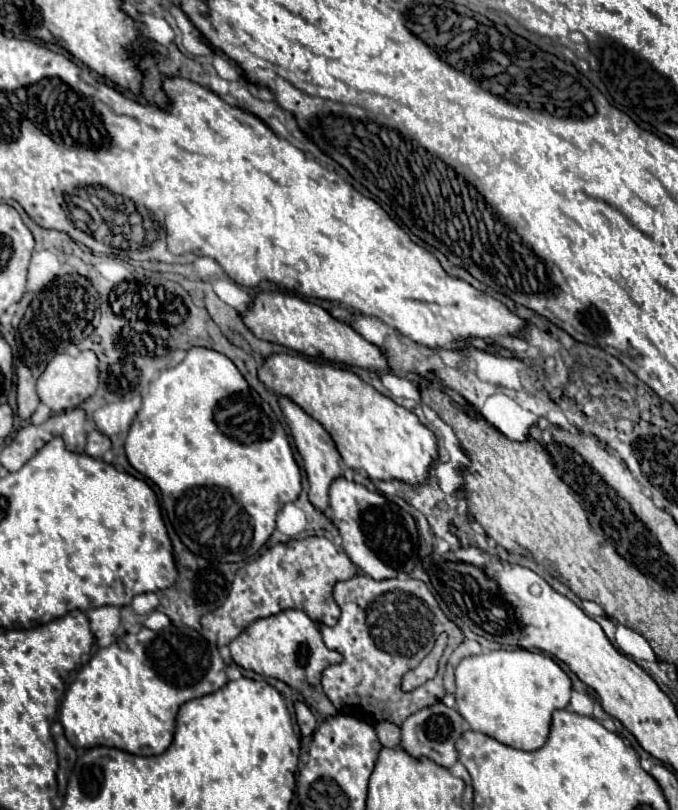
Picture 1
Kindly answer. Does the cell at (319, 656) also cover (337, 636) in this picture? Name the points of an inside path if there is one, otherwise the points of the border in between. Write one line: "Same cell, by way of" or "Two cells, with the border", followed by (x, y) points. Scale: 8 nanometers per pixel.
Two cells, with the border (320, 625), (325, 646), (337, 651), (342, 656), (341, 663), (330, 665), (322, 675), (323, 690), (327, 698), (338, 710), (338, 713)

